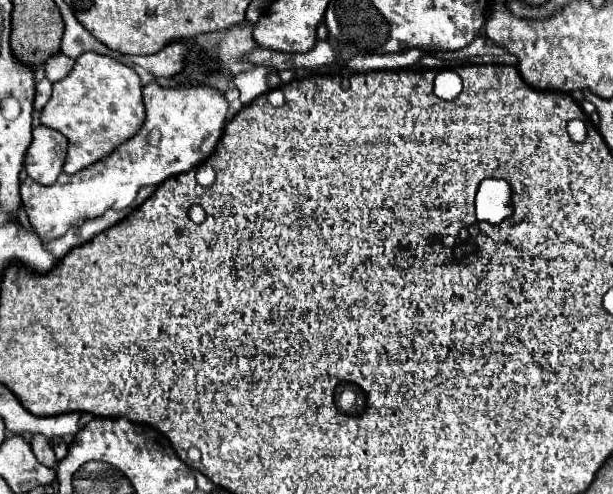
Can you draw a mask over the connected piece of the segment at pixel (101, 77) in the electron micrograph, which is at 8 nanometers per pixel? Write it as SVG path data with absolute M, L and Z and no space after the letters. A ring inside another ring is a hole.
M82 53L72 71L54 83L54 91L40 121L60 131L68 139L64 173L78 173L108 157L124 141L132 139L144 125L146 109L142 103L142 83L138 73L124 63L98 53Z

